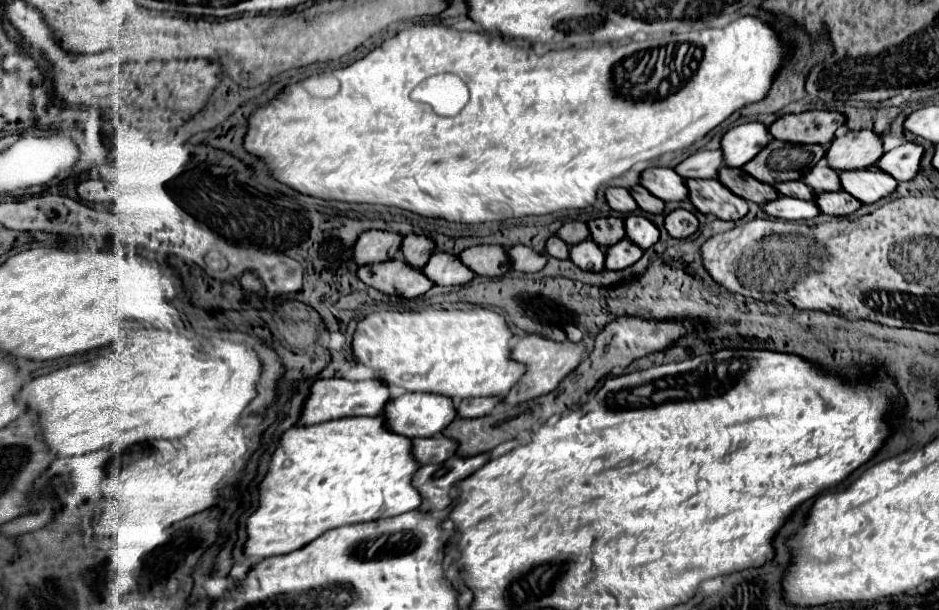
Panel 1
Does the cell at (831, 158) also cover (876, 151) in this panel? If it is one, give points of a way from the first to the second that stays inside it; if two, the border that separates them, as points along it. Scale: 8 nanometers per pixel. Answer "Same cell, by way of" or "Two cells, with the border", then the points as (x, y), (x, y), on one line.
Same cell, by way of (853, 153)

